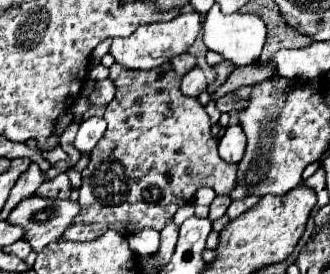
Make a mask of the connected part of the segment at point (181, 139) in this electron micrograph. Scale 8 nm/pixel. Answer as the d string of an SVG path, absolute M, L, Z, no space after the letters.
M182 53L182 57L174 57L174 61L168 61L166 65L160 65L152 71L134 73L130 69L122 69L118 63L110 67L110 79L114 81L116 97L108 103L104 113L108 129L94 147L88 167L82 171L82 187L78 199L80 213L74 217L72 225L66 227L62 235L64 239L92 241L104 235L108 229L114 229L124 237L144 227L160 231L182 205L192 203L192 197L200 187L214 189L217 196L228 195L236 187L236 165L220 159L218 141L210 133L212 123L208 113L196 97L186 97L180 91L182 77L194 67L196 57L190 53Z

